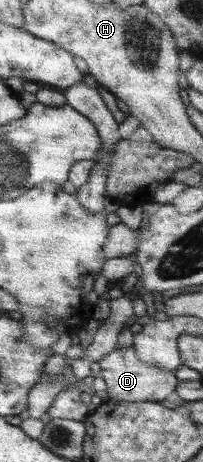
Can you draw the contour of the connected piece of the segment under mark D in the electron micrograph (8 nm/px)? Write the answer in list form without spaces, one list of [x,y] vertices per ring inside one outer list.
[[[134,345],[126,349],[116,349],[99,361],[101,371],[98,375],[106,384],[107,401],[113,403],[162,402],[175,396],[179,380],[172,371],[164,371],[155,365],[146,365],[136,356]]]

